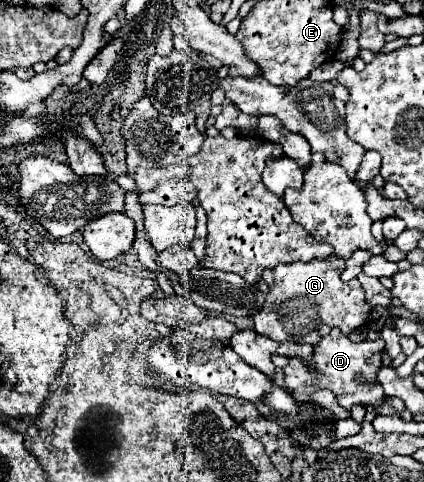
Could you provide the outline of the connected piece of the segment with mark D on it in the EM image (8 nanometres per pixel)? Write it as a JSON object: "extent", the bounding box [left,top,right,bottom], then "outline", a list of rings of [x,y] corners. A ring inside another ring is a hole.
{"extent":[283,328,385,410],"outline":[[[333,328],[317,346],[313,354],[315,370],[309,370],[299,358],[291,358],[289,366],[283,368],[285,372],[285,388],[291,392],[315,392],[317,388],[329,388],[337,394],[337,400],[343,408],[351,410],[353,406],[371,406],[375,408],[385,400],[381,384],[373,384],[377,370],[381,368],[381,352],[385,350],[385,340],[375,342],[351,342],[347,336],[341,334],[339,328]],[[357,376],[363,376],[363,382],[357,382]]]}

